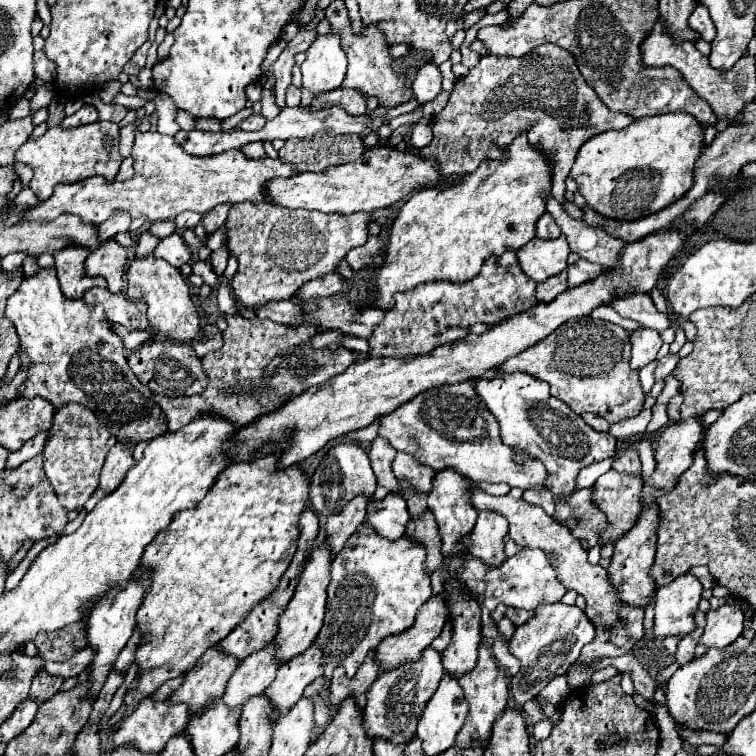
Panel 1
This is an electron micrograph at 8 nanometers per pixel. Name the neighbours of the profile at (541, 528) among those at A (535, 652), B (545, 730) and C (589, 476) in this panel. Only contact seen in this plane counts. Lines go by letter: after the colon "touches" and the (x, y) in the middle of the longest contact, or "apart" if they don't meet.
A: touches (589, 619)
B: apart
C: apart

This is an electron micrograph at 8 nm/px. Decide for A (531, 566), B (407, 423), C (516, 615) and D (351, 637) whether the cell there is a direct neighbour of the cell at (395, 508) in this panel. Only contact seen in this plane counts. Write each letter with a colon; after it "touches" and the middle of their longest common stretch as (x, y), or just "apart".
A: apart
B: apart
C: apart
D: touches (382, 535)

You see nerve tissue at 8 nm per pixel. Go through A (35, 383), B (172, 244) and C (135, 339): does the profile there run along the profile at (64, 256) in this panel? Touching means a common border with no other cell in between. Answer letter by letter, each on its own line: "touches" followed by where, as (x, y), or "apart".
A: touches (60, 287)
B: apart
C: apart

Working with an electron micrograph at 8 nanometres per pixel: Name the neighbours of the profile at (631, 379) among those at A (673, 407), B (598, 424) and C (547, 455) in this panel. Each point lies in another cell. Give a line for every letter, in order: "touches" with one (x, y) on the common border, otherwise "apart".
A: apart
B: touches (598, 415)
C: touches (549, 388)

